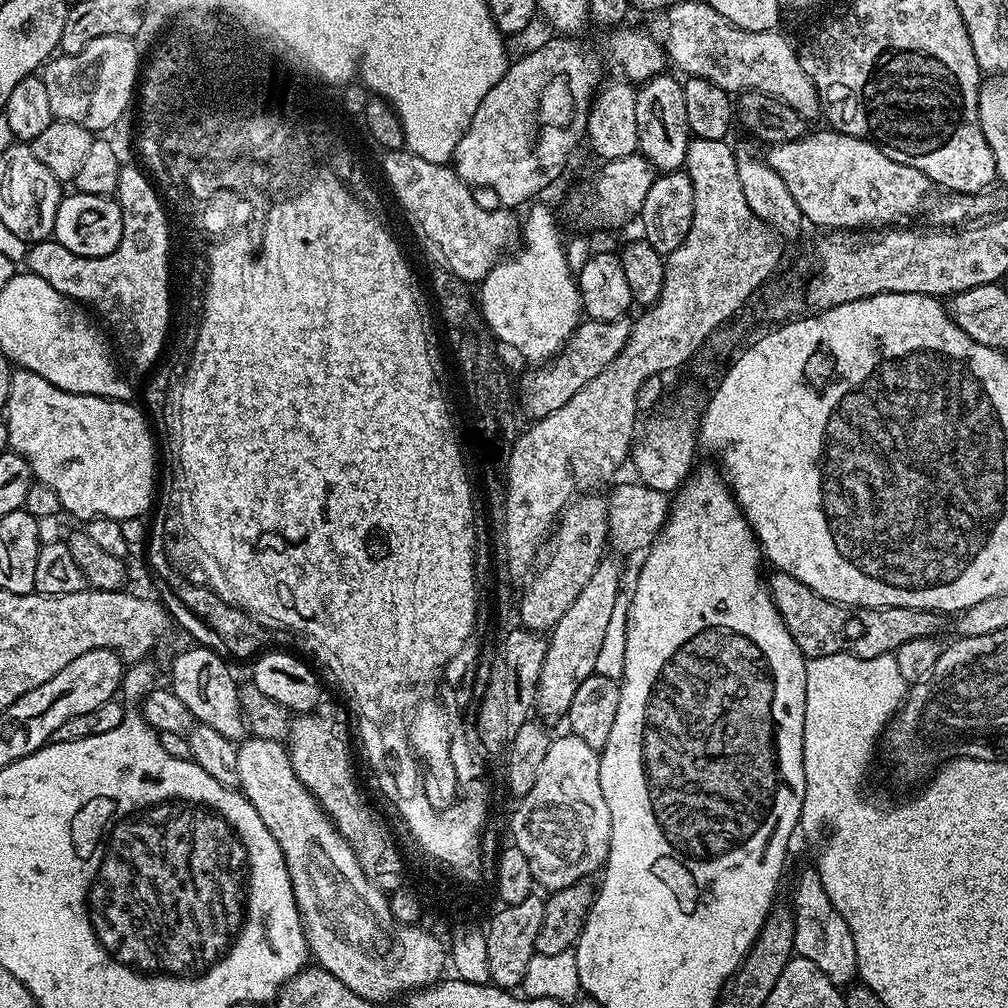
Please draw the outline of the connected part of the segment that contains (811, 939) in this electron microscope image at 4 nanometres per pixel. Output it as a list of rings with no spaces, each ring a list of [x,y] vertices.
[[[816,870],[804,872],[800,881],[796,884],[796,908],[794,907],[794,923],[796,926],[795,955],[804,956],[826,978],[830,978],[837,986],[845,986],[853,979],[857,979],[856,951],[854,950],[854,938],[850,934],[850,926],[846,926],[844,919],[838,914],[838,910],[831,905],[826,890],[820,881]]]

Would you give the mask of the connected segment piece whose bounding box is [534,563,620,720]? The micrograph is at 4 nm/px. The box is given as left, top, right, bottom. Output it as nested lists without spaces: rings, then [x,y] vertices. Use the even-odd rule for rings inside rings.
[[[601,563],[590,582],[586,582],[582,592],[576,596],[572,607],[556,621],[550,632],[546,658],[540,671],[540,683],[534,697],[534,712],[538,715],[548,720],[567,717],[578,686],[582,686],[582,682],[595,673],[598,650],[602,650],[602,637],[606,634],[606,622],[612,607],[618,603],[619,596],[616,595],[619,592],[619,570],[612,564]]]

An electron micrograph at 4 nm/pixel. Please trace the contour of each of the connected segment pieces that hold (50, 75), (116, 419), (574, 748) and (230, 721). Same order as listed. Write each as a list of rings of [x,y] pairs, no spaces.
[[[130,36],[94,38],[81,52],[60,54],[49,59],[42,68],[50,110],[57,120],[80,124],[93,134],[112,128],[124,116],[128,103],[133,103],[142,72],[142,56],[136,49],[137,41]]]
[[[23,370],[13,371],[12,389],[10,390],[10,398],[6,405],[8,417],[6,423],[8,425],[8,448],[19,454],[22,458],[26,458],[26,462],[32,467],[33,477],[39,483],[50,486],[50,490],[54,490],[54,494],[58,494],[58,502],[61,509],[72,516],[77,516],[81,522],[89,520],[118,520],[122,521],[126,518],[134,518],[135,516],[144,516],[147,508],[151,509],[154,504],[154,497],[158,492],[158,469],[156,470],[156,462],[158,466],[158,444],[152,441],[153,429],[150,427],[150,420],[143,411],[139,412],[135,408],[135,403],[127,400],[107,400],[105,396],[87,396],[86,394],[74,394],[62,390],[58,386],[54,386],[50,382],[46,382],[46,378],[42,378],[33,372],[25,372]]]
[[[565,734],[565,736],[558,737],[556,741],[554,739],[551,741],[548,751],[543,753],[542,760],[544,760],[544,765],[541,766],[540,773],[538,771],[535,773],[532,787],[519,797],[520,805],[517,806],[516,813],[512,816],[512,840],[516,843],[517,850],[524,855],[523,863],[530,870],[533,881],[539,887],[541,884],[542,887],[548,888],[549,893],[553,893],[583,881],[590,877],[588,875],[591,872],[598,871],[597,873],[599,873],[607,865],[609,852],[612,849],[612,827],[610,826],[610,806],[606,806],[606,794],[602,794],[600,785],[600,762],[597,749],[586,746],[586,742],[582,742],[582,738]]]
[[[192,646],[180,653],[172,662],[170,689],[197,723],[208,725],[233,742],[246,734],[242,710],[239,704],[239,683],[234,680],[228,663],[211,648]]]

